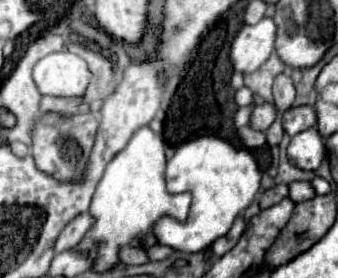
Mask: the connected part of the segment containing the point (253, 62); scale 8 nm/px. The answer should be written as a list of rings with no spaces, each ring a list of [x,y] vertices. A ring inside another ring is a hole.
[[[262,18],[258,24],[252,26],[246,24],[234,38],[230,48],[230,60],[234,64],[234,70],[242,74],[258,70],[258,66],[266,62],[268,56],[272,54],[274,40],[276,22],[272,18]]]

